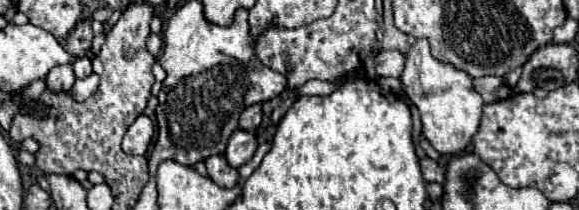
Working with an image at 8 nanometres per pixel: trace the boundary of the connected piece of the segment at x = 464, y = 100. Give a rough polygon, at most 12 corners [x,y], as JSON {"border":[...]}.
{"border":[[428,40],[400,76],[422,134],[462,152],[484,106],[472,76],[436,60]]}

